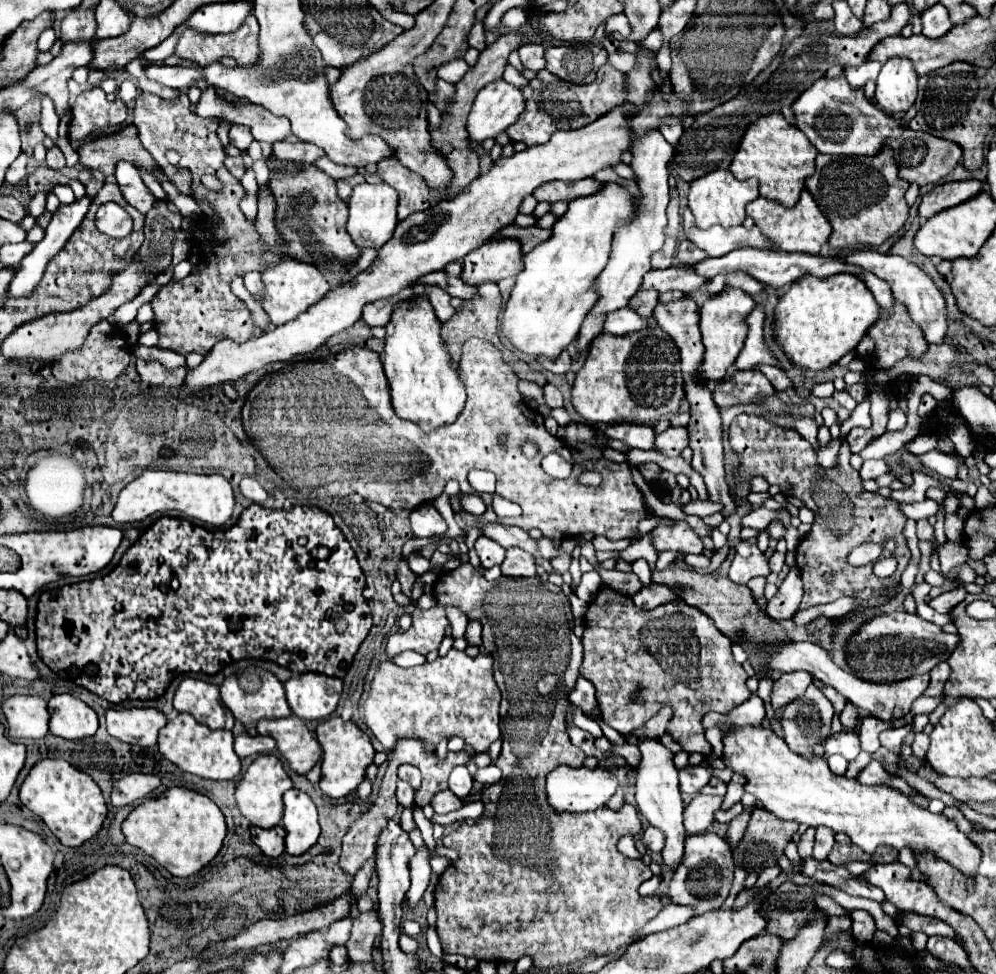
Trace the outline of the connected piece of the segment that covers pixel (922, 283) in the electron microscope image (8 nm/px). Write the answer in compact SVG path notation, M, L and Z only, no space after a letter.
M859 248L859 250L851 250L849 254L841 254L841 258L845 258L849 264L859 264L863 266L867 272L873 272L875 276L883 278L885 282L889 282L893 296L897 302L901 302L909 316L913 318L913 322L923 330L925 340L929 344L941 344L945 342L945 332L947 332L947 320L945 320L945 300L941 296L941 292L937 290L937 286L933 284L933 280L913 262L907 262L901 256L891 256L891 254L879 254L877 250L871 248Z

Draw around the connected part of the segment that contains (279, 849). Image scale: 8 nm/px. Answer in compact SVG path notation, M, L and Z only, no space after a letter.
M251 826L251 836L265 856L275 858L275 856L281 856L285 850L285 828L283 826L273 826L267 830Z

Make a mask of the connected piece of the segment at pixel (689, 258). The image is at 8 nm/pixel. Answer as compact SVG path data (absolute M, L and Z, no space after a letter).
M681 240L679 248L677 248L677 258L681 264L693 264L693 262L703 262L707 258L707 254L703 250L699 250L697 246L693 246L691 242Z

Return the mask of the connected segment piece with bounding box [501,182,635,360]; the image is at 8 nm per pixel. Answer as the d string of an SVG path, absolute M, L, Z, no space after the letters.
M605 182L601 192L569 202L569 210L553 226L553 236L525 256L525 270L505 304L501 316L503 336L531 356L559 358L575 340L583 318L597 302L593 282L603 272L611 254L613 228L625 224L635 212L633 196L619 184Z

